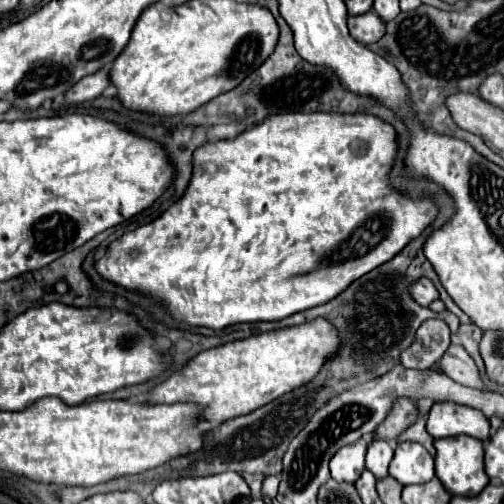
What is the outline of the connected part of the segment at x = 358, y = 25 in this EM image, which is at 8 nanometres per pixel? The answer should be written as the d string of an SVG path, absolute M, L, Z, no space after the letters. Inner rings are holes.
M370 11L366 15L348 17L348 29L358 43L370 45L384 35L384 21L374 11Z

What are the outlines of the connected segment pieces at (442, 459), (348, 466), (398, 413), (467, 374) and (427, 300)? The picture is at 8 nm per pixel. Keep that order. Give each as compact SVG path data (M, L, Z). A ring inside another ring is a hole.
M458 435L452 439L434 441L436 447L436 477L446 485L446 491L452 495L474 497L488 485L488 475L484 471L484 447L482 441L466 435Z
M362 437L354 443L344 445L336 451L336 455L330 459L330 473L336 481L350 481L354 483L360 473L364 471L364 457L368 449L368 437Z
M400 401L392 411L388 421L384 421L376 429L378 439L392 441L396 435L400 435L408 425L416 421L416 401Z
M450 345L446 349L446 353L442 355L442 359L438 361L438 367L444 375L448 375L452 381L456 381L464 387L484 389L478 369L462 345Z
M420 277L420 279L416 279L412 285L410 285L410 297L418 303L418 305L430 305L434 299L438 299L438 291L436 291L436 287L432 285L432 281L430 279L426 279L426 277Z

